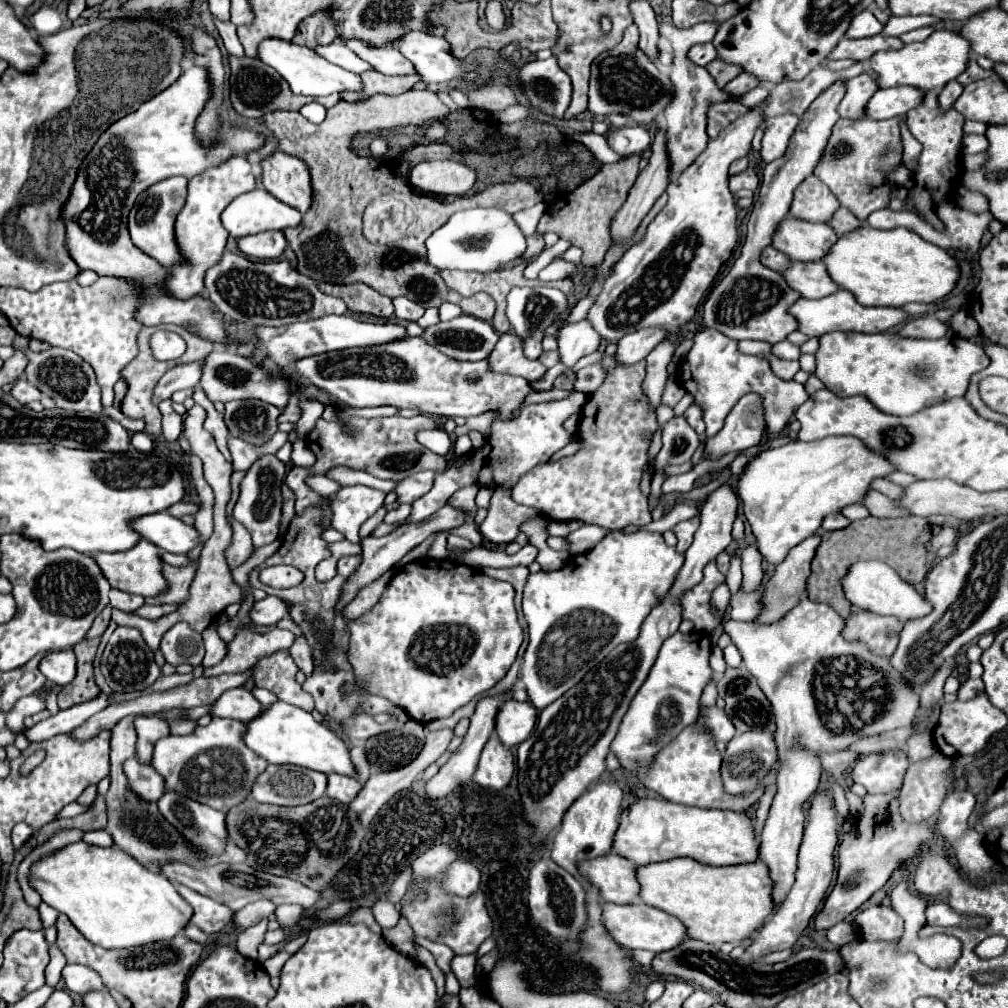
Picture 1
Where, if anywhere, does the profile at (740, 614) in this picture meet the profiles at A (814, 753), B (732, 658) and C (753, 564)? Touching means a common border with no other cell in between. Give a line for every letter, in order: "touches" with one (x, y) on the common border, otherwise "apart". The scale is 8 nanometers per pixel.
A: touches (739, 621)
B: apart
C: touches (752, 591)

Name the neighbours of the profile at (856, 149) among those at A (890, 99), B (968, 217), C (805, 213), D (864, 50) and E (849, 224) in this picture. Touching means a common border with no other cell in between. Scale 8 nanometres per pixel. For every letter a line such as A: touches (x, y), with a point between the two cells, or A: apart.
A: touches (884, 119)
B: touches (874, 211)
C: touches (828, 188)
D: apart
E: touches (852, 213)

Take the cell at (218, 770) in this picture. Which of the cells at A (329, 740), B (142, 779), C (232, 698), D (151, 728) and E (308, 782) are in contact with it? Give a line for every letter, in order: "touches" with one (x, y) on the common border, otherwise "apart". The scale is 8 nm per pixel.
A: touches (251, 748)
B: touches (160, 776)
C: touches (230, 717)
D: touches (154, 745)
E: touches (255, 779)

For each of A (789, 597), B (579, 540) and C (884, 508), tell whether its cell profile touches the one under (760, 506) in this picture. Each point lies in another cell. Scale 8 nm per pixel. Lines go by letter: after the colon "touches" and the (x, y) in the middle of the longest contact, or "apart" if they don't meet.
A: touches (795, 546)
B: apart
C: touches (865, 495)

